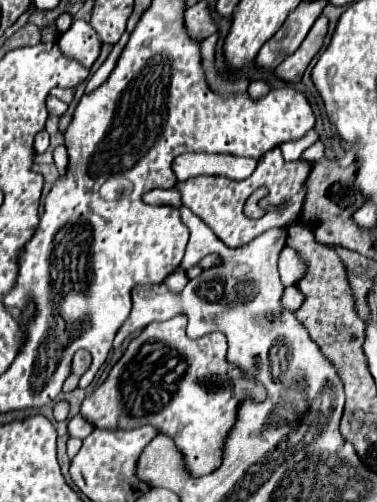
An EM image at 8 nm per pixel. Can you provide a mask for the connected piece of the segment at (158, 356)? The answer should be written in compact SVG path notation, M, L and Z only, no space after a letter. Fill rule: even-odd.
M180 314L166 322L152 322L136 338L132 338L122 358L110 370L108 378L82 402L80 412L96 428L112 428L112 430L118 428L118 416L120 416L120 428L130 430L142 424L158 426L162 434L170 434L174 438L176 446L184 454L190 474L204 476L214 472L222 464L222 446L228 438L228 432L236 424L238 406L246 398L264 402L266 388L262 386L262 382L258 382L256 378L248 376L244 370L228 362L226 359L228 344L222 332L210 332L198 340L190 340L184 332L187 320L183 317L186 316Z

